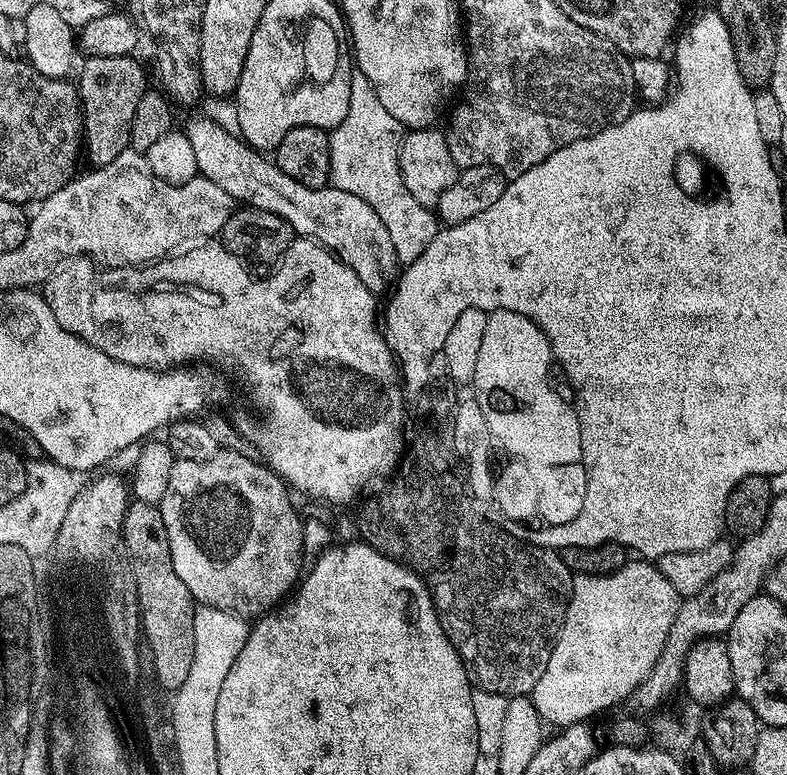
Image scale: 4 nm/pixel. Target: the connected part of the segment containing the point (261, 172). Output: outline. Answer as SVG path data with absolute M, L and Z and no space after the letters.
M198 118L192 125L187 125L186 131L190 138L190 146L194 146L199 175L214 182L214 186L222 186L222 190L226 190L226 194L230 194L233 201L278 214L292 227L297 237L317 241L329 252L339 256L341 262L350 266L350 270L354 270L358 278L362 278L362 286L369 288L373 294L381 294L380 292L384 291L387 293L393 287L398 276L394 242L390 242L390 233L386 231L386 226L382 226L382 218L378 218L378 214L374 214L374 210L366 202L362 202L362 198L346 194L346 190L338 190L331 186L311 188L302 186L302 182L294 182L290 174L282 174L278 165L269 157L267 160L263 151L252 148L237 133L227 132L222 126L215 125L208 119Z

